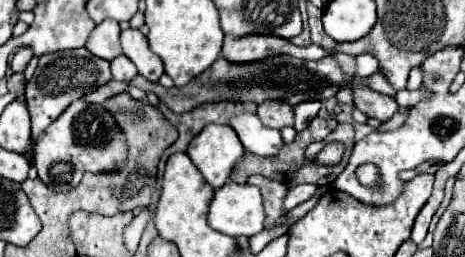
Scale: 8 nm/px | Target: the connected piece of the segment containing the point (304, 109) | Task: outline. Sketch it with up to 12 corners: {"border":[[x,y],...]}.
{"border":[[321,101],[294,107],[296,131],[304,131],[322,107]]}

